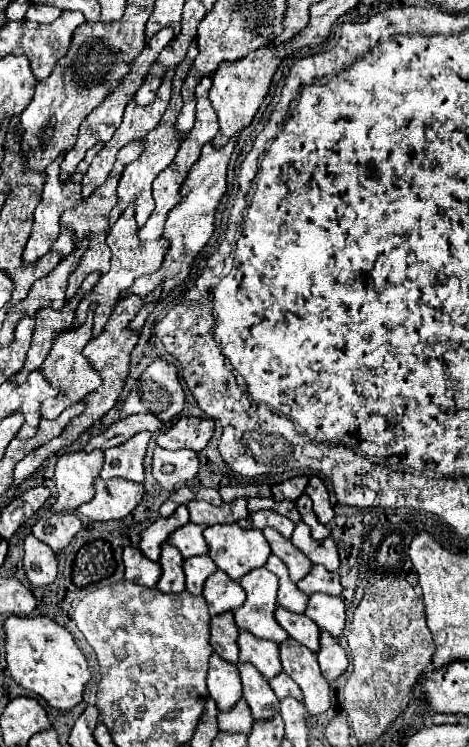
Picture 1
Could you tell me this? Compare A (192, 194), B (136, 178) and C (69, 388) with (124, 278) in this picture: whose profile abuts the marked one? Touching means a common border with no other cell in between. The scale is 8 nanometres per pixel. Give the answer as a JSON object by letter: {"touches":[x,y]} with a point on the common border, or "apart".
{"A":{"touches":[166,250]},"B":{"touches":[134,213]},"C":{"touches":[92,316]}}

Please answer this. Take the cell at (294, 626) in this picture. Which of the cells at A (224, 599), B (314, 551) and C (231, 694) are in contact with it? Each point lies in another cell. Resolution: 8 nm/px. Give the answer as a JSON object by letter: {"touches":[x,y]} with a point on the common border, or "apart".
{"A":"apart","B":"apart","C":"apart"}

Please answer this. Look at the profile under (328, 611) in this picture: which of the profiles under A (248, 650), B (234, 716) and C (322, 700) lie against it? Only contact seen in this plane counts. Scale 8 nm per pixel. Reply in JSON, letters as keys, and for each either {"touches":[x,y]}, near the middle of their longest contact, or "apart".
{"A":"apart","B":"apart","C":"apart"}

